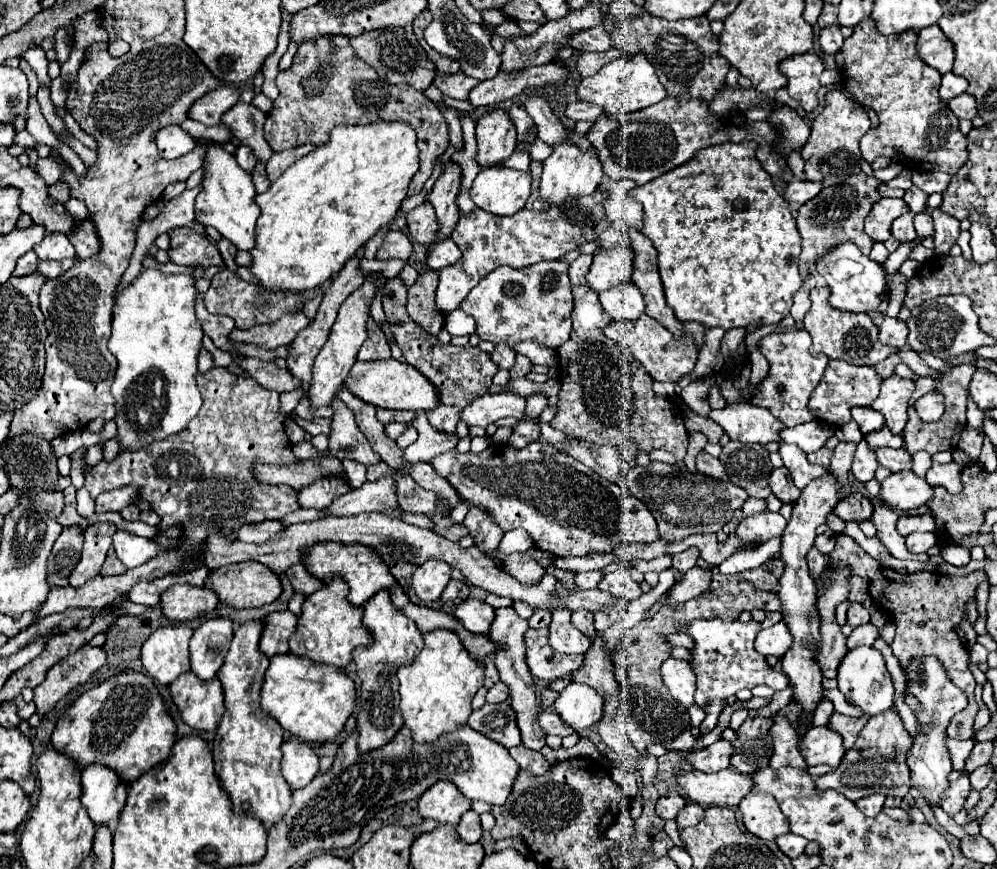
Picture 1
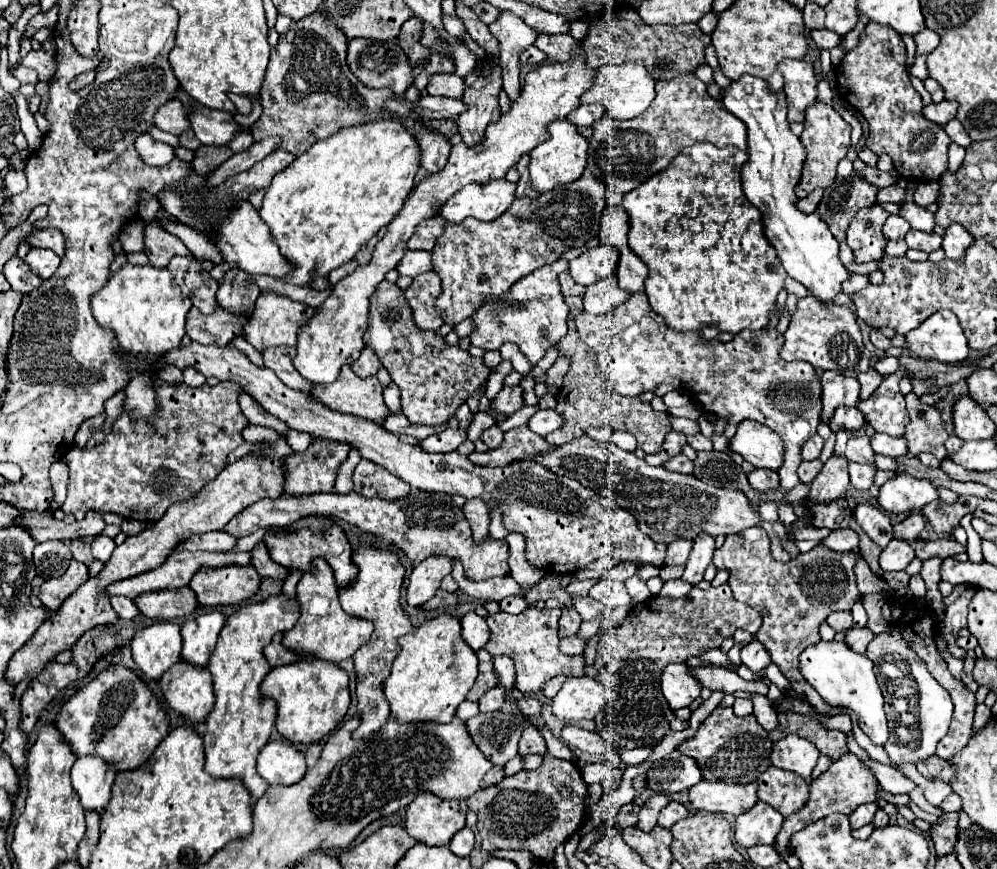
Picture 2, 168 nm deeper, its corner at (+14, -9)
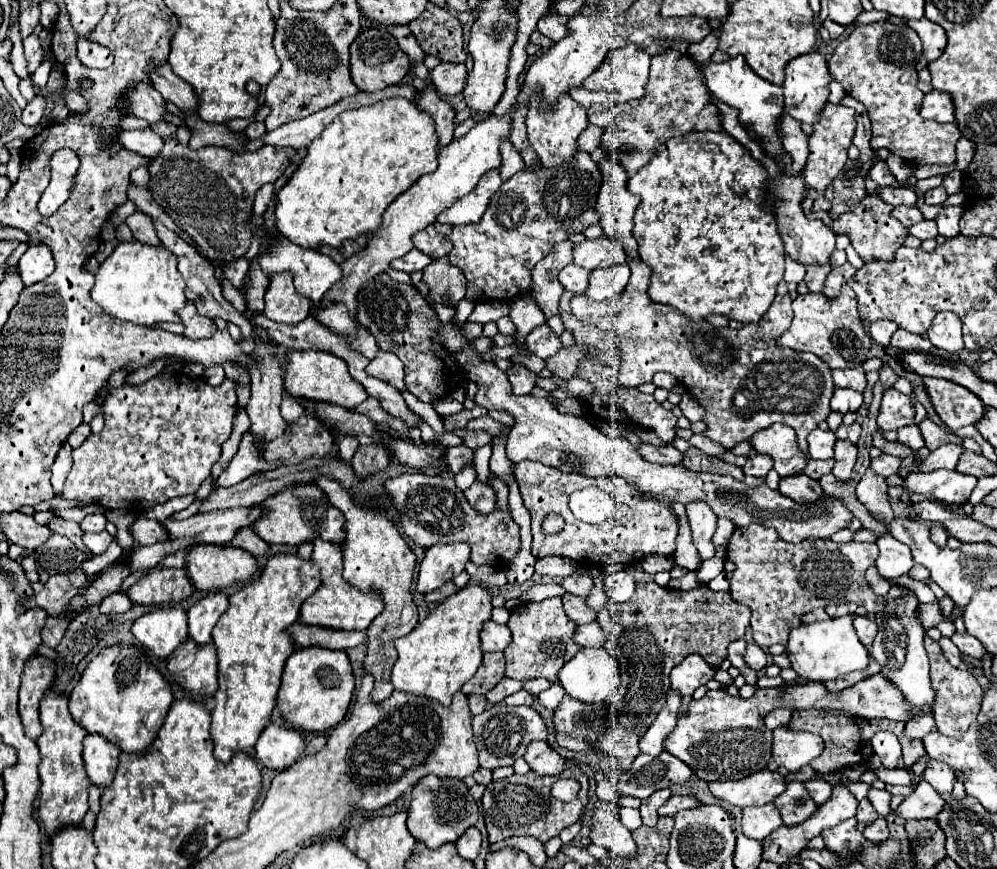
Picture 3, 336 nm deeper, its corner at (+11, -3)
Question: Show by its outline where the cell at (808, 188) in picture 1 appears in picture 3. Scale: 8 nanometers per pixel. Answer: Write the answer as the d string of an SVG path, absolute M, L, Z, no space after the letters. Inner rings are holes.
M829 186L829 188L825 190L825 196L815 198L811 210L813 210L813 212L817 212L817 210L827 210L827 212L829 212L829 208L831 208L831 200L833 200L833 188Z

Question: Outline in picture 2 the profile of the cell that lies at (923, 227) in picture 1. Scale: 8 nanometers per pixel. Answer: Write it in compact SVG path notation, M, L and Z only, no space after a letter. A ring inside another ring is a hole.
M908 230L906 244L908 244L908 248L914 248L914 250L934 252L942 246L942 236L934 234L934 232L926 234L926 232L920 232L920 230Z

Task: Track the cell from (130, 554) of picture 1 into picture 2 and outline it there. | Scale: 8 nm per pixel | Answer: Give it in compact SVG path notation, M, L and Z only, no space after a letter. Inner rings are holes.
M100 534L94 542L92 542L92 556L100 562L108 562L112 556L112 550L116 548L116 542L104 534Z

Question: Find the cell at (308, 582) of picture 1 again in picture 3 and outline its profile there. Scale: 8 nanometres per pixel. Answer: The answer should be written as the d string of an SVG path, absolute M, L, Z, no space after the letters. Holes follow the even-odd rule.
M241 528L241 532L237 532L237 536L233 536L231 546L243 548L243 550L251 552L253 556L267 554L267 550L269 550L267 542L265 542L265 540L261 540L261 538L253 532L253 528Z

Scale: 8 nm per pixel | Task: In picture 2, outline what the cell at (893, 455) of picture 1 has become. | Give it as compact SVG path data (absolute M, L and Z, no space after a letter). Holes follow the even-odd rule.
M856 436L848 440L846 446L846 458L852 462L860 462L860 464L874 464L874 450L870 448L870 438L868 436Z

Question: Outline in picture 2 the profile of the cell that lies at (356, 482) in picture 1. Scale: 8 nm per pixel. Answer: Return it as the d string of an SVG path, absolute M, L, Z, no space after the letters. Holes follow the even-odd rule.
M352 450L352 454L346 458L346 462L338 470L338 478L336 478L336 486L334 486L336 492L348 494L348 490L352 490L352 472L360 460L362 460L362 456L358 454L358 450Z

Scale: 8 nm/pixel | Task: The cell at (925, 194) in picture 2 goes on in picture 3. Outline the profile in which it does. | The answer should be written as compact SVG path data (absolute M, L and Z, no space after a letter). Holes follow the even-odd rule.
M937 186L937 188L933 188L933 190L929 190L927 194L925 194L925 204L943 204L945 200L947 200L947 190L943 188L943 186Z

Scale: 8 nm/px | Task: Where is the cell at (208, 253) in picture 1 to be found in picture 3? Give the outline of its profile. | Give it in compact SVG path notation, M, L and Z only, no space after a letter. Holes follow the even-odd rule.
M135 212L127 218L127 226L131 228L133 236L145 244L153 244L157 246L159 244L159 238L157 238L157 232L153 228L153 220L149 216L145 216L143 212Z

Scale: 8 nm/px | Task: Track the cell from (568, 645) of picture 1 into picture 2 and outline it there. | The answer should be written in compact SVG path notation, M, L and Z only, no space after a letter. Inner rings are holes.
M570 636L570 638L560 640L560 650L562 650L562 654L566 654L566 656L582 654L582 652L584 652L584 646L586 646L586 644L584 644L578 636Z

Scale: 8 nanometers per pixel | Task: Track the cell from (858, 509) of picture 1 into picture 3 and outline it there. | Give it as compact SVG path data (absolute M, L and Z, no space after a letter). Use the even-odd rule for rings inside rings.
M801 474L801 476L789 476L779 480L779 492L799 504L811 504L817 500L817 496L823 494L817 480Z

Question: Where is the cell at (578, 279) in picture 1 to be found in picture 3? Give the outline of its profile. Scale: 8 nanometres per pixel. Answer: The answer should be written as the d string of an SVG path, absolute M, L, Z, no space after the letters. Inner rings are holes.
M569 264L563 268L563 272L559 274L559 282L563 284L565 290L573 292L573 294L581 294L587 290L589 286L589 270L579 268L577 264Z

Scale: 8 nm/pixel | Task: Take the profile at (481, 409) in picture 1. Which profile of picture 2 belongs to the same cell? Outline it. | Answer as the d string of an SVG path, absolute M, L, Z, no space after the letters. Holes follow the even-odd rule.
M504 386L496 398L492 400L492 406L490 406L490 414L492 416L512 416L516 410L520 410L524 406L522 402L522 388L520 386L514 386L514 388L508 388Z

